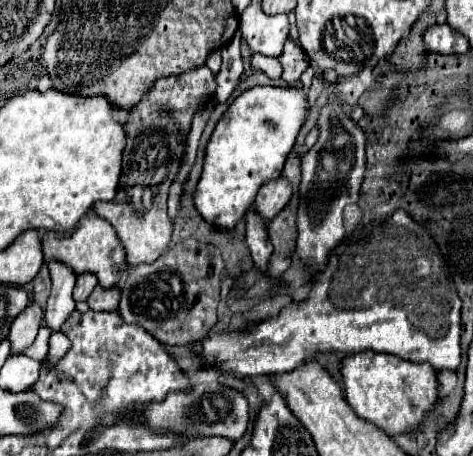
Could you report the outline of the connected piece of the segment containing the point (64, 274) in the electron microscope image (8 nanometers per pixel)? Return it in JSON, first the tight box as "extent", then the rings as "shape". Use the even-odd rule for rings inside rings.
{"extent":[44,260,76,330],"shape":[[[50,260],[50,278],[52,278],[52,294],[46,304],[44,322],[50,330],[60,330],[62,322],[74,312],[72,290],[76,284],[76,274],[70,266],[60,264],[60,260]]]}

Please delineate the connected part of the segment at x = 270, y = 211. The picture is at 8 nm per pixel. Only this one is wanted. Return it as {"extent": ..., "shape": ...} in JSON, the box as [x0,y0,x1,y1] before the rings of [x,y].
{"extent":[254,178,292,220],"shape":[[[286,178],[270,180],[260,188],[254,208],[264,220],[272,220],[288,204],[290,196],[292,196],[292,184]]]}

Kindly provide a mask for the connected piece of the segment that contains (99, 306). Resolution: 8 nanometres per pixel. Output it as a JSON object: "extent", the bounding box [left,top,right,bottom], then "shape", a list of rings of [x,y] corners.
{"extent":[88,284,120,310],"shape":[[[100,284],[94,288],[94,292],[90,294],[88,306],[90,310],[118,310],[118,298],[120,298],[120,290],[118,288],[102,288]]]}

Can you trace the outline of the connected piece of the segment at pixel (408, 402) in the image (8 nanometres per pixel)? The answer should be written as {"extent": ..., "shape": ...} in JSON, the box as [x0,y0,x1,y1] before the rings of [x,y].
{"extent":[340,350,438,436],"shape":[[[364,350],[346,356],[340,362],[340,372],[348,404],[360,418],[376,424],[388,436],[406,434],[408,426],[418,426],[424,414],[438,402],[436,372],[434,368],[426,368],[426,364],[410,364],[392,354]]]}

